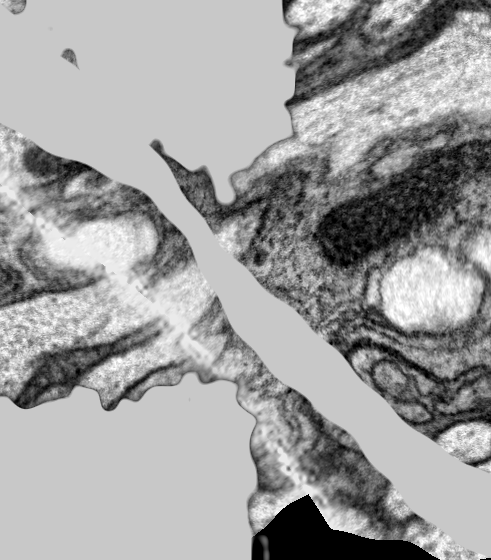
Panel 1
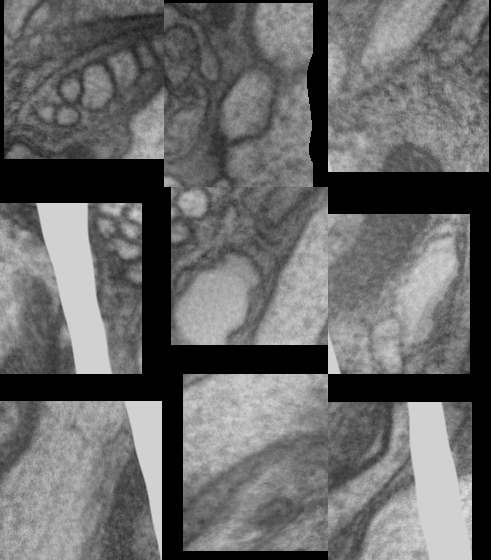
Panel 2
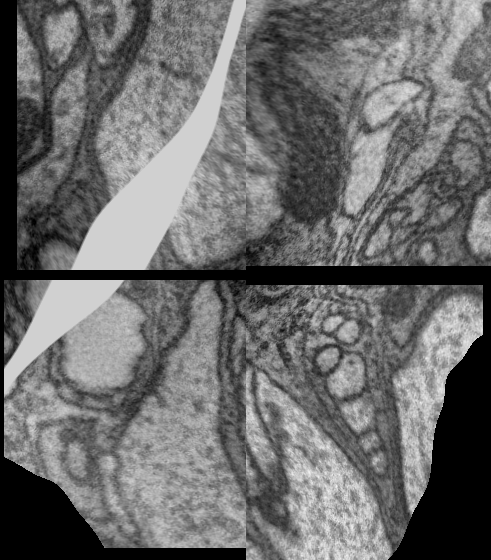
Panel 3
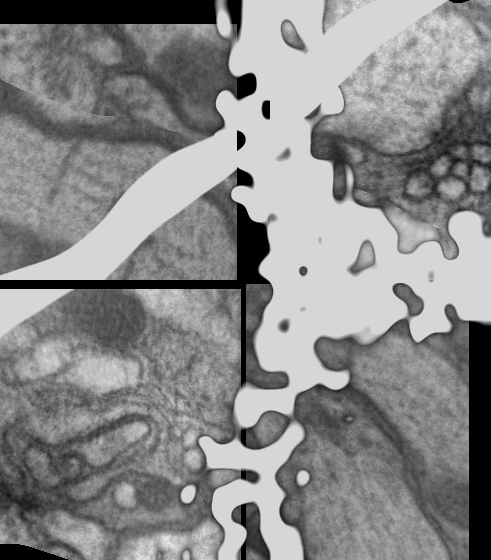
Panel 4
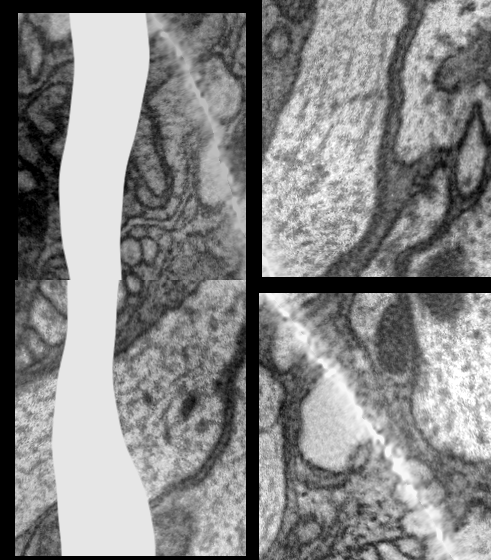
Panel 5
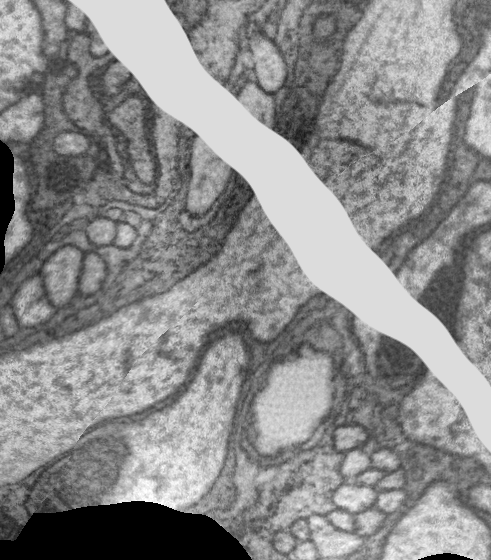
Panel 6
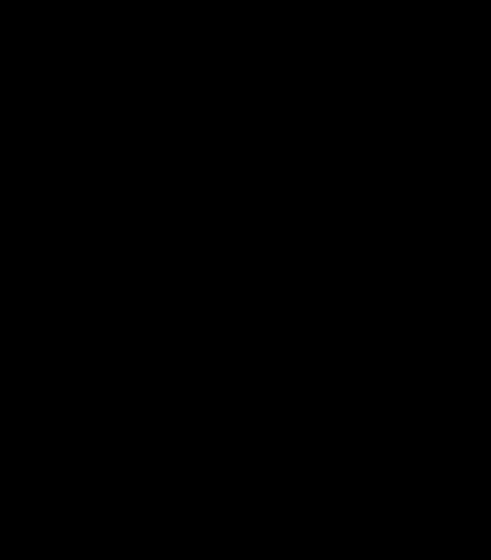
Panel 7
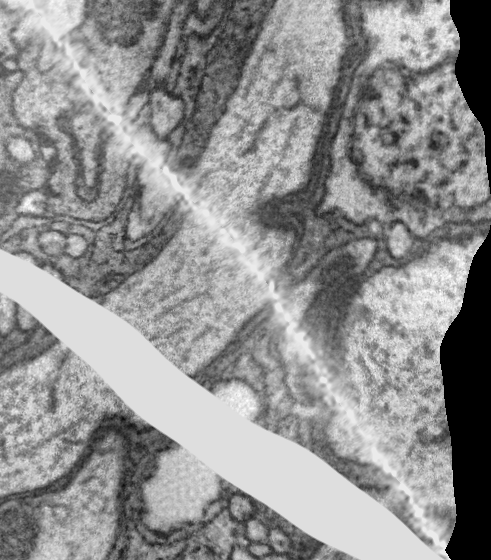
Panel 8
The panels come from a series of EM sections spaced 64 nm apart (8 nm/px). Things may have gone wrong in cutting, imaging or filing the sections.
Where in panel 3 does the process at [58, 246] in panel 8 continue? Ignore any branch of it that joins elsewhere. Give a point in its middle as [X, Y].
[348, 331]

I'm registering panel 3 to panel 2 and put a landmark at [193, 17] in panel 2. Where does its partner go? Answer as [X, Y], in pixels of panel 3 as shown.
[393, 256]

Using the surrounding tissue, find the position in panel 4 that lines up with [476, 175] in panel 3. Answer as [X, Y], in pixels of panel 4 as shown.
[44, 487]

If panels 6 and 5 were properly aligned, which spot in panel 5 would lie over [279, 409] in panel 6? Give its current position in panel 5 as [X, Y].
[321, 437]

